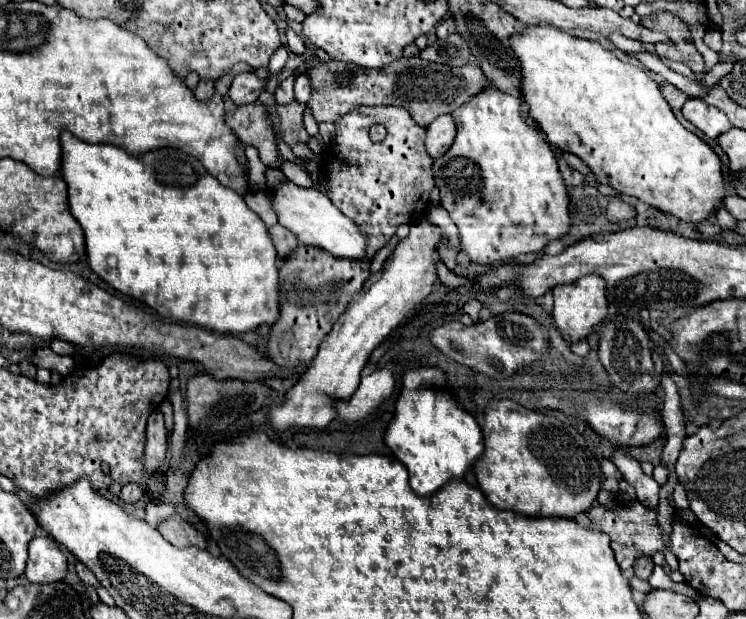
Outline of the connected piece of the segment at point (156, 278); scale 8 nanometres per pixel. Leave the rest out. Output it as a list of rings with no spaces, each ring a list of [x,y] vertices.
[[[62,132],[60,142],[62,142],[62,178],[68,184],[68,204],[70,204],[72,216],[84,228],[86,254],[88,254],[90,268],[102,280],[106,280],[114,290],[148,304],[162,318],[168,318],[172,322],[194,324],[194,326],[200,326],[200,328],[206,328],[212,332],[220,332],[220,334],[250,332],[262,324],[272,326],[280,318],[278,256],[276,256],[276,250],[274,250],[266,224],[260,220],[260,216],[256,212],[252,212],[246,206],[242,196],[238,196],[234,190],[218,184],[218,180],[214,176],[210,176],[200,166],[200,162],[196,162],[194,156],[186,156],[184,152],[176,152],[176,150],[160,150],[160,152],[150,152],[144,156],[128,156],[124,150],[120,150],[112,144],[88,144],[70,132]]]

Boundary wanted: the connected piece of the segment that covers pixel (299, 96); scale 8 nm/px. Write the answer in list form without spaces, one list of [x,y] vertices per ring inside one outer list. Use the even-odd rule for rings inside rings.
[[[298,74],[296,76],[296,82],[294,82],[294,100],[298,104],[306,104],[308,102],[308,96],[310,96],[310,80],[306,74]]]

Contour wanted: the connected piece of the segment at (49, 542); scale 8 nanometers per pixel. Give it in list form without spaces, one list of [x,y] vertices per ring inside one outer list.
[[[34,536],[28,546],[24,576],[30,582],[56,582],[68,572],[68,562],[58,544],[48,536]]]

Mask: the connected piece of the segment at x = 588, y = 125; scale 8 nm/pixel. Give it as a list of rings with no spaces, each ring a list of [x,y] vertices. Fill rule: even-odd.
[[[550,24],[526,26],[524,32],[510,36],[510,46],[520,62],[522,100],[552,148],[578,156],[588,164],[600,184],[612,186],[622,196],[636,196],[680,220],[700,222],[722,206],[724,178],[720,158],[704,140],[676,120],[658,84],[642,68],[618,60],[596,40],[576,38]]]

